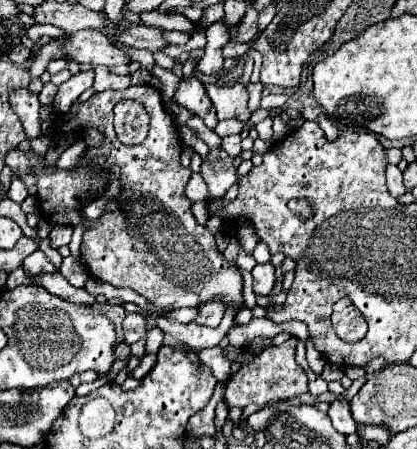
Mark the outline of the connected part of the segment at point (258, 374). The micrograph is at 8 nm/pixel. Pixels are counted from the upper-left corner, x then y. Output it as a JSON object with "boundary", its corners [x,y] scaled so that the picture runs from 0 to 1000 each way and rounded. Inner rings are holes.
{"boundary":[[[693,753],[669,771],[635,775],[626,793],[612,797],[612,806],[578,815],[578,824],[544,851],[540,895],[544,904],[592,904],[592,900],[631,904],[640,895],[655,895],[669,886],[707,886],[731,873],[741,873],[736,829],[707,802],[707,753]]]}

